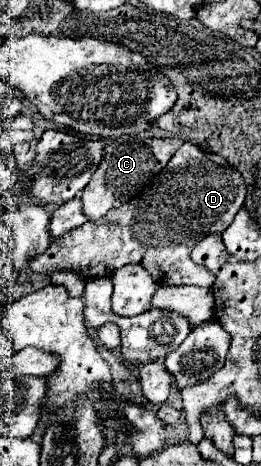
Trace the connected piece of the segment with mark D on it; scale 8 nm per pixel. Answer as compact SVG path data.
M185 142L169 160L169 164L153 178L153 182L135 196L135 200L129 200L127 204L113 208L107 212L105 218L97 222L85 222L83 226L63 234L59 240L55 240L47 252L31 258L29 268L35 274L49 276L55 270L61 272L75 272L83 280L91 278L103 278L111 276L115 270L123 268L125 264L141 264L157 284L169 284L169 286L179 286L179 284L193 284L193 286L211 286L215 282L215 276L205 268L195 264L189 254L197 242L201 242L207 234L213 232L225 232L227 226L233 222L235 214L243 208L245 202L245 182L241 174L227 164L225 158L217 154L207 154L201 148L197 148L191 142Z

